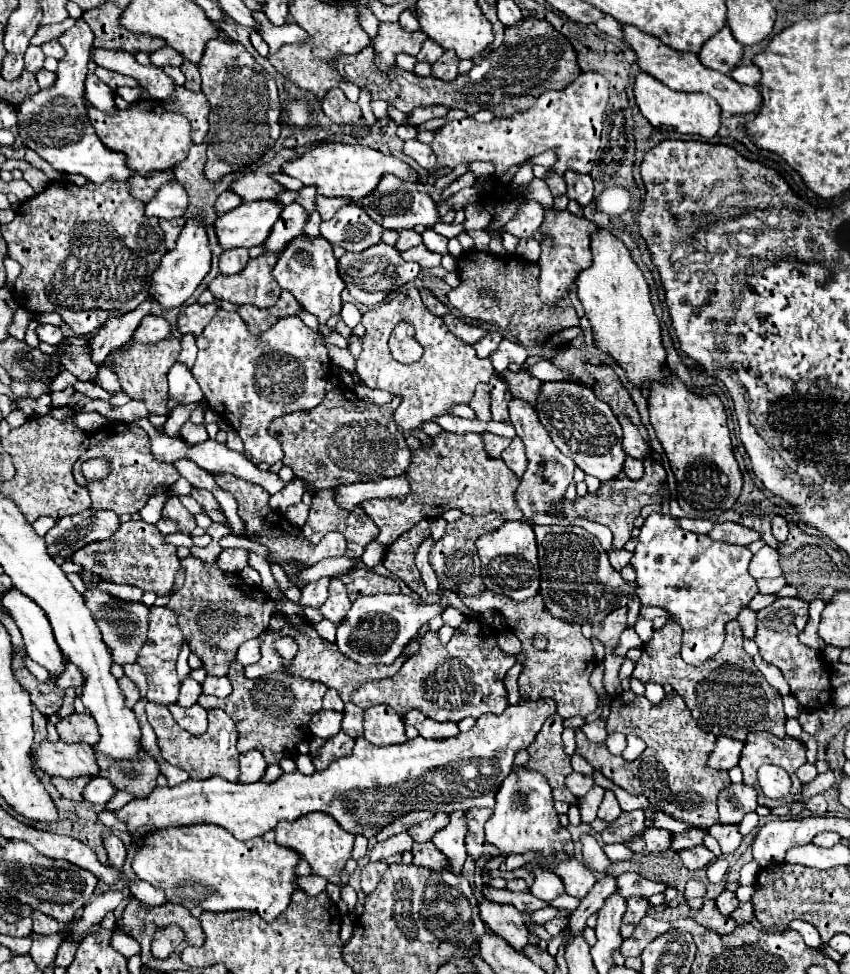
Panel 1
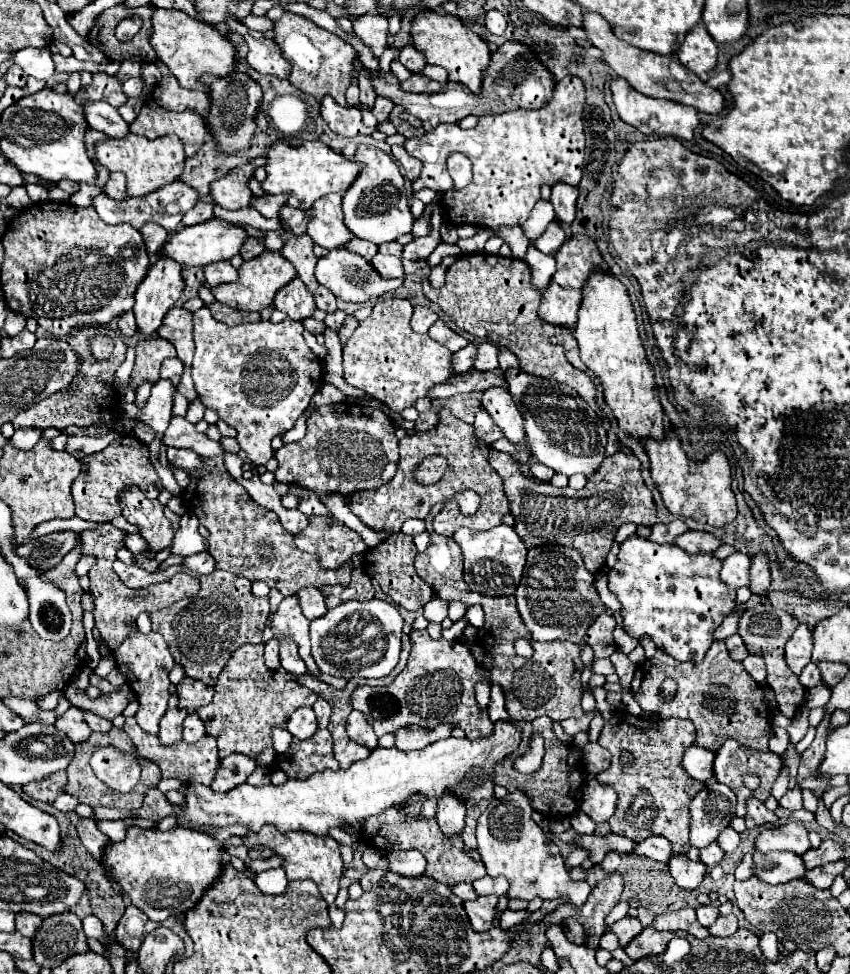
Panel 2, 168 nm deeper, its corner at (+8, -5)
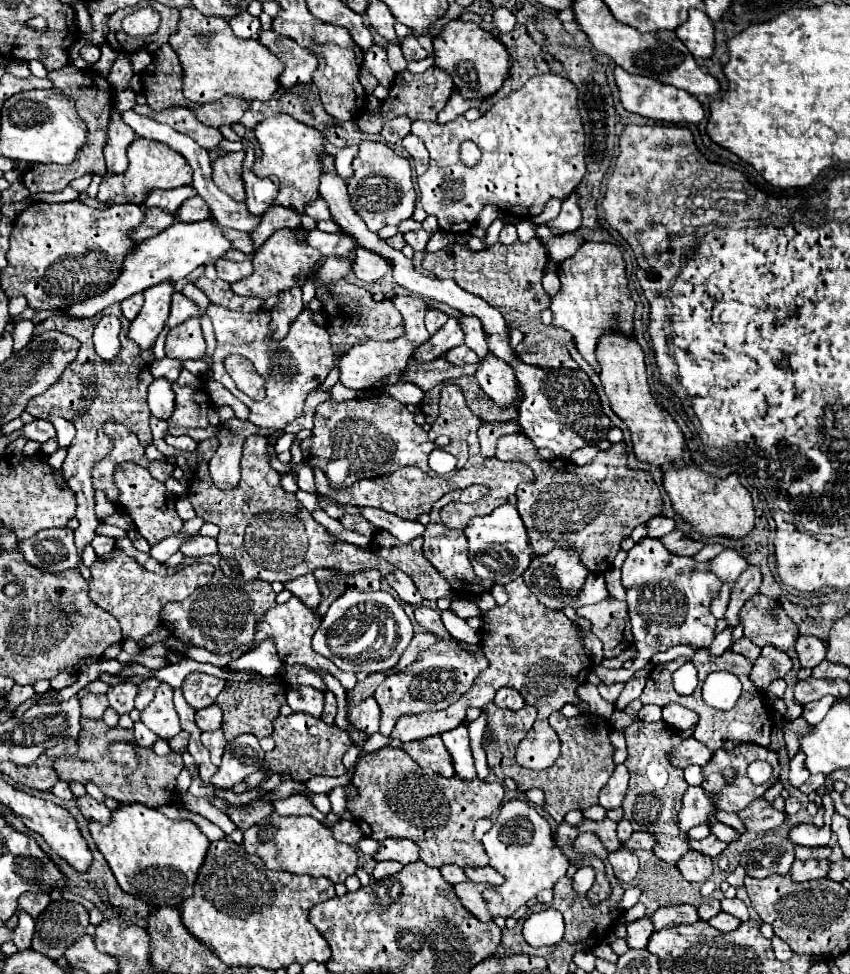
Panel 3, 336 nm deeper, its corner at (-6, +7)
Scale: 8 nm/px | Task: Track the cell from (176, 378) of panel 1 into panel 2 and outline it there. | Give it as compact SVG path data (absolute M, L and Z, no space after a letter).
M160 379L152 387L152 395L142 409L138 409L134 403L122 403L120 413L122 413L122 417L128 417L128 419L132 419L132 415L138 415L140 421L150 423L150 427L158 435L162 435L172 419L174 393L176 393L176 387L168 379Z

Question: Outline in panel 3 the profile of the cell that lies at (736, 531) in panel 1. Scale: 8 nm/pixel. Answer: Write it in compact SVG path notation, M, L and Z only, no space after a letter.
M672 531L664 537L660 537L660 541L664 543L664 547L668 547L668 551L672 551L674 555L686 555L686 557L692 557L694 553L698 553L704 543L698 543L698 541L692 541L688 537L684 537L680 531Z

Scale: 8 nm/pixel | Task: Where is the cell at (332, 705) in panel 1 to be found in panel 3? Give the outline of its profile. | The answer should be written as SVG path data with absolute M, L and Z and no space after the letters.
M326 691L326 703L324 703L324 711L322 711L322 719L324 723L334 723L336 717L336 697L332 691Z

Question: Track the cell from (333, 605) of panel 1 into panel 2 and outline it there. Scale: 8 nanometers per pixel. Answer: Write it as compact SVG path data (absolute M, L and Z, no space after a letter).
M306 587L298 593L300 597L300 605L302 605L302 613L312 621L318 619L322 615L326 615L328 607L326 607L326 597L322 595L322 591L318 587Z

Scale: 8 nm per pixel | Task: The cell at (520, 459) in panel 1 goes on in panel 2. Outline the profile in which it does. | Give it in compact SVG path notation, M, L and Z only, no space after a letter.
M490 449L490 465L504 479L504 491L510 503L510 513L516 517L516 533L524 545L536 547L542 543L560 543L578 549L584 555L584 565L588 571L598 573L610 551L620 525L632 521L636 525L656 523L656 503L652 491L642 479L642 465L634 455L614 453L606 457L602 467L588 477L584 489L574 491L554 489L550 483L534 483L522 475L522 471L512 463L508 453Z

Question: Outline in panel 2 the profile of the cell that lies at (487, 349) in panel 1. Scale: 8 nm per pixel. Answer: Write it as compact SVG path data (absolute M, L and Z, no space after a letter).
M470 343L470 345L466 345L464 349L460 349L458 353L454 353L454 355L452 355L452 367L454 367L454 371L462 373L462 371L472 369L472 365L474 365L474 355L476 355L476 343Z

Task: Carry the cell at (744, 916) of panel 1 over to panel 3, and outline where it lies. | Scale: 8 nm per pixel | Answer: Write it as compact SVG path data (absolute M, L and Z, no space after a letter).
M718 913L718 915L716 915L714 919L710 919L708 923L710 923L714 929L718 929L718 931L722 931L722 933L728 933L728 931L734 931L734 929L738 929L742 921L738 921L736 917L732 917L732 915L728 915L728 913Z

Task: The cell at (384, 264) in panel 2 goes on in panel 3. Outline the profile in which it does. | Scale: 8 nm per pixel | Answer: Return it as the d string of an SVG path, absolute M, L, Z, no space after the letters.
M364 247L356 249L356 255L352 259L352 273L356 275L356 279L364 283L374 283L380 277L384 277L388 271L392 271L392 267L384 257L366 251Z

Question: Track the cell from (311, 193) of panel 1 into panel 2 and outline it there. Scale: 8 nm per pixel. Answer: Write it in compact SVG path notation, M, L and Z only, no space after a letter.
M266 195L266 197L258 197L252 201L252 207L256 207L264 217L278 217L278 211L286 205L288 195Z

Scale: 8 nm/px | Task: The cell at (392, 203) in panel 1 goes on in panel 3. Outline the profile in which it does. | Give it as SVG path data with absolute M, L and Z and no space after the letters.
M364 141L352 161L352 179L348 179L348 195L356 213L362 215L370 231L380 231L386 225L400 225L414 213L416 193L410 179L408 159L396 155L386 143Z

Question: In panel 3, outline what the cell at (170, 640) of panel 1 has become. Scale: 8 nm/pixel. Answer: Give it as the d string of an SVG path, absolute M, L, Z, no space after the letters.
M162 683L156 691L154 701L142 711L142 723L154 731L160 739L172 739L180 733L180 719L172 703L172 687Z

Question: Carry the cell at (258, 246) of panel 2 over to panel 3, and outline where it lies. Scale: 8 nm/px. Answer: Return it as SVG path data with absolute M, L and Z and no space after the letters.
M220 227L220 229L224 231L224 237L230 239L232 249L242 251L246 255L254 253L254 243L252 243L252 239L250 239L250 235L246 231L236 231L236 229L226 229L226 227Z

